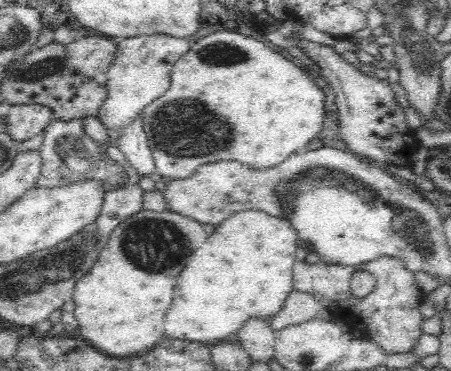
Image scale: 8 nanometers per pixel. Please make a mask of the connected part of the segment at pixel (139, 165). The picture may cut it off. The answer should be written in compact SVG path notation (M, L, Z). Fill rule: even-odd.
M142 116L137 117L131 126L126 126L120 134L117 142L119 151L127 158L129 165L137 171L140 176L151 177L156 173L153 151L144 133L144 122Z

